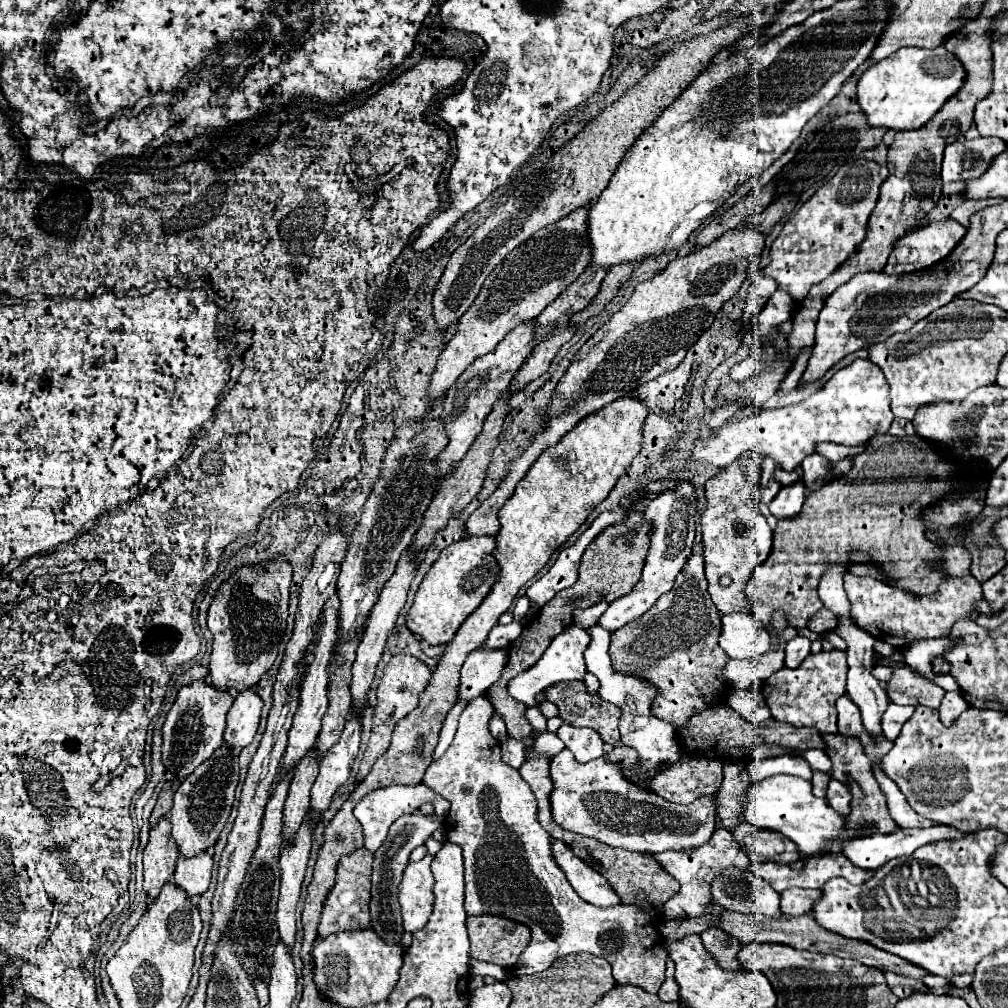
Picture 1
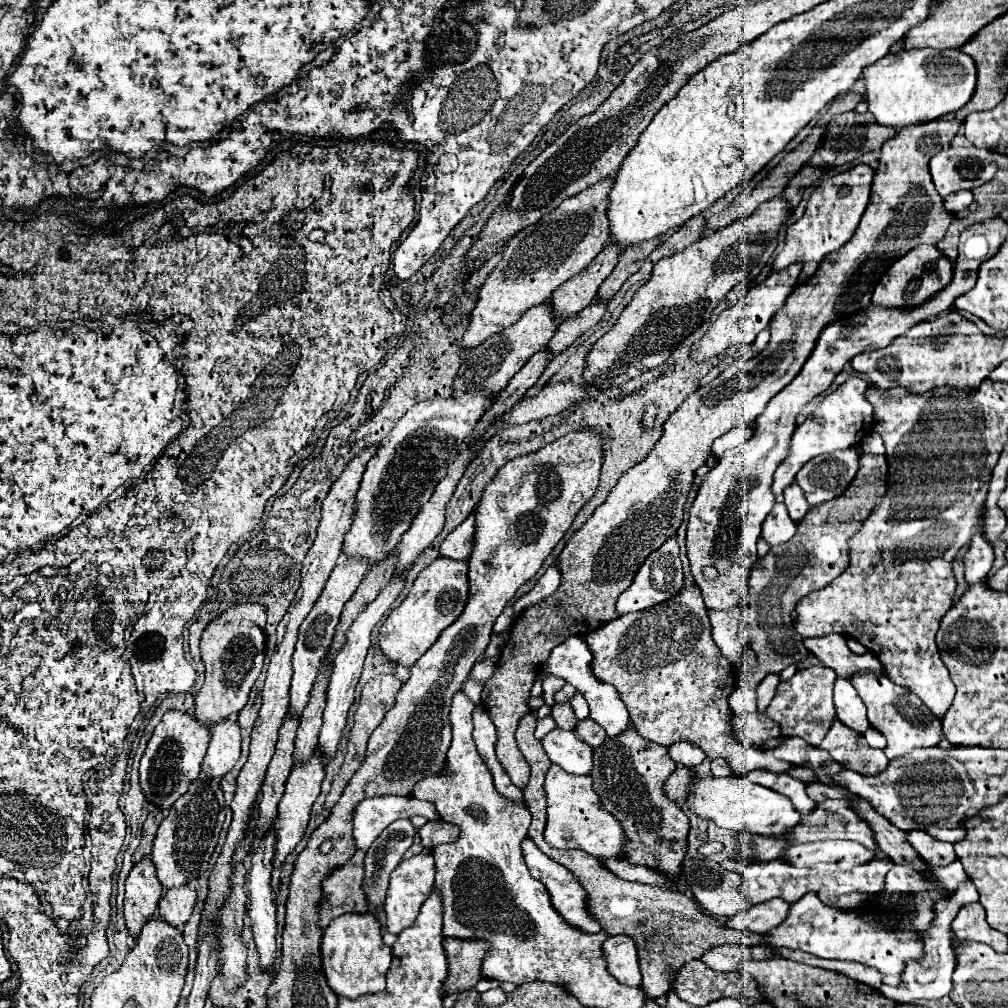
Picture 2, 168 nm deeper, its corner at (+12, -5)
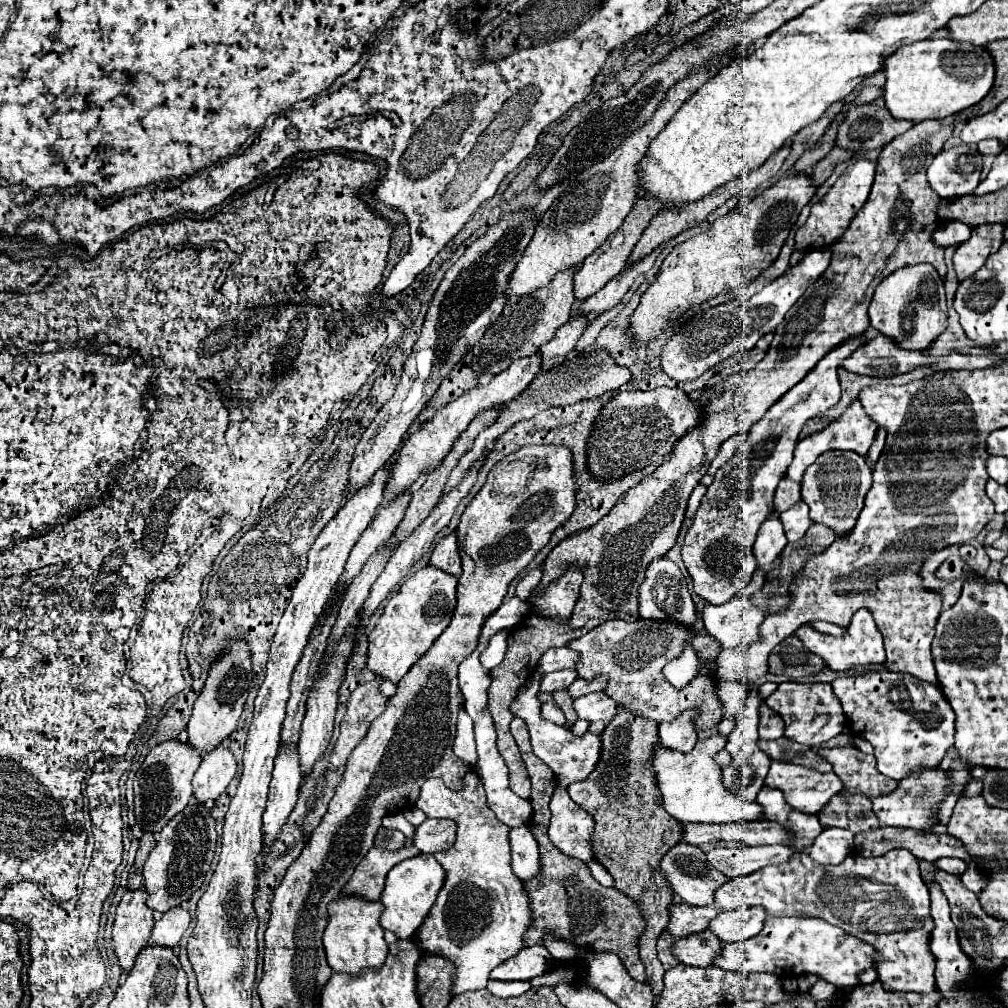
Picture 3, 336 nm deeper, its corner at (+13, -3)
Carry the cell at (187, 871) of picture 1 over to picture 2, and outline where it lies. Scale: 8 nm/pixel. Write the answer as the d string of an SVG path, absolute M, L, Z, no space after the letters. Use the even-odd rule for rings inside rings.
M172 887L172 891L164 891L158 903L158 915L168 923L182 927L194 909L196 891L188 887Z

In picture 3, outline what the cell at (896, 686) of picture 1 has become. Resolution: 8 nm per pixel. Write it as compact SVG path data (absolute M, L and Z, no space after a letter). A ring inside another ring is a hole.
M873 671L861 677L839 677L833 683L849 729L873 745L879 773L901 781L917 769L939 767L953 745L955 713L937 685L927 685L909 673Z

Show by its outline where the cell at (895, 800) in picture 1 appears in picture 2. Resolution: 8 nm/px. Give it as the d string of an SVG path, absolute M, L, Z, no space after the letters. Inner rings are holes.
M906 831L906 839L926 863L946 865L952 859L956 859L956 853L952 851L952 843L944 843L932 835L926 835L924 831Z

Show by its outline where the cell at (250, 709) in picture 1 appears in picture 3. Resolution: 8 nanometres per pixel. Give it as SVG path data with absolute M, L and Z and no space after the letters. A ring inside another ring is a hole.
M223 745L207 753L193 777L193 797L199 803L215 801L235 777L235 767L237 763L233 753Z

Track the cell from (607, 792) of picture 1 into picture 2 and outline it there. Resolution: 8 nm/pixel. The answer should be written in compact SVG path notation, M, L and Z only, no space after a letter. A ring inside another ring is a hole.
M550 765L544 781L544 791L548 797L548 823L544 831L544 839L558 849L582 849L598 859L616 857L626 847L626 835L620 827L620 821L600 807L600 799L592 787L590 775L570 775Z

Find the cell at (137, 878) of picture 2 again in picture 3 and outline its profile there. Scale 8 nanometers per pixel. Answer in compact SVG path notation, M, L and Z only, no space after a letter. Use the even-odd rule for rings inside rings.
M145 889L127 891L117 905L111 931L111 947L119 959L119 967L123 973L129 973L139 951L149 945L151 929L155 925L153 911L145 905L145 899Z

